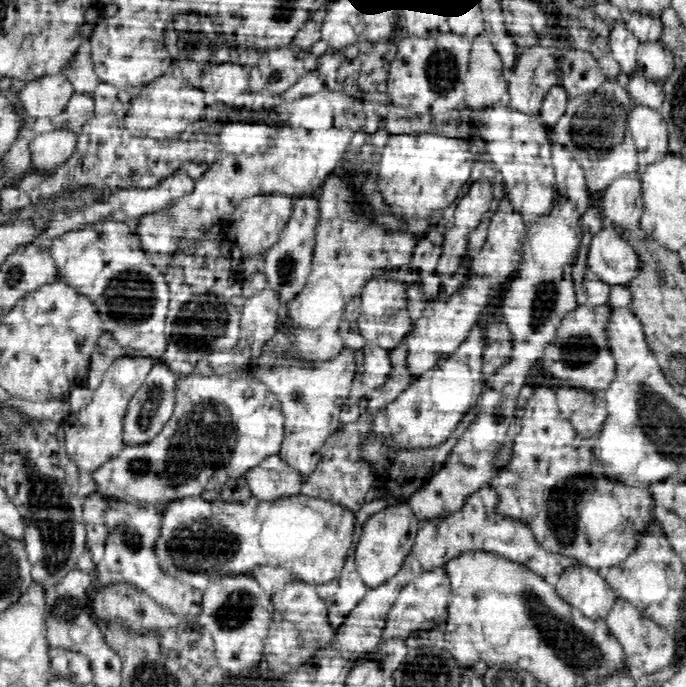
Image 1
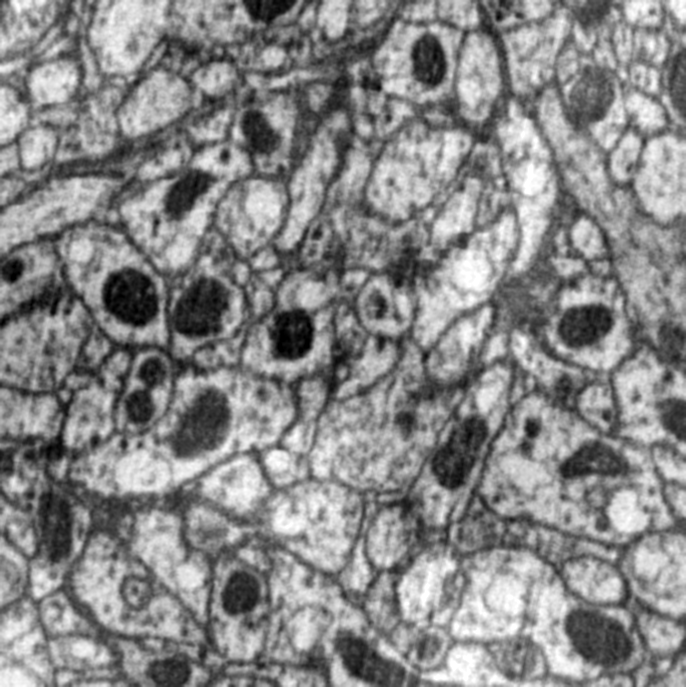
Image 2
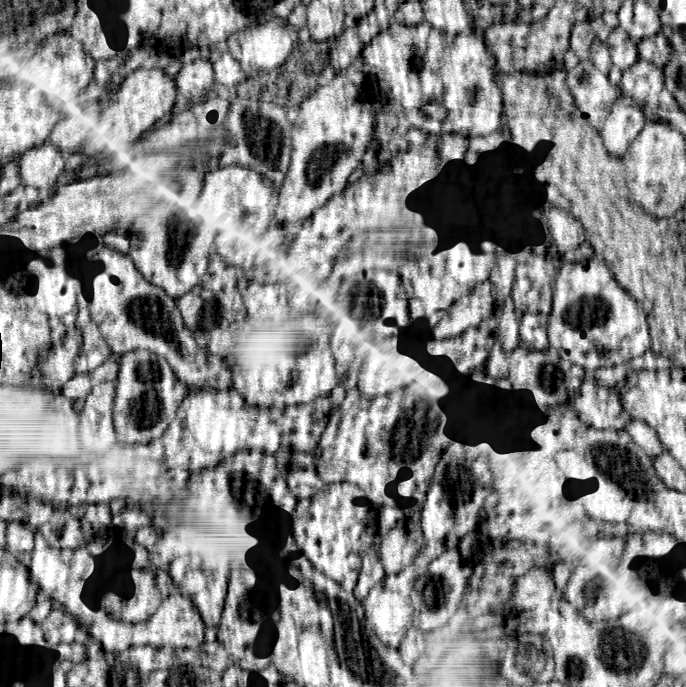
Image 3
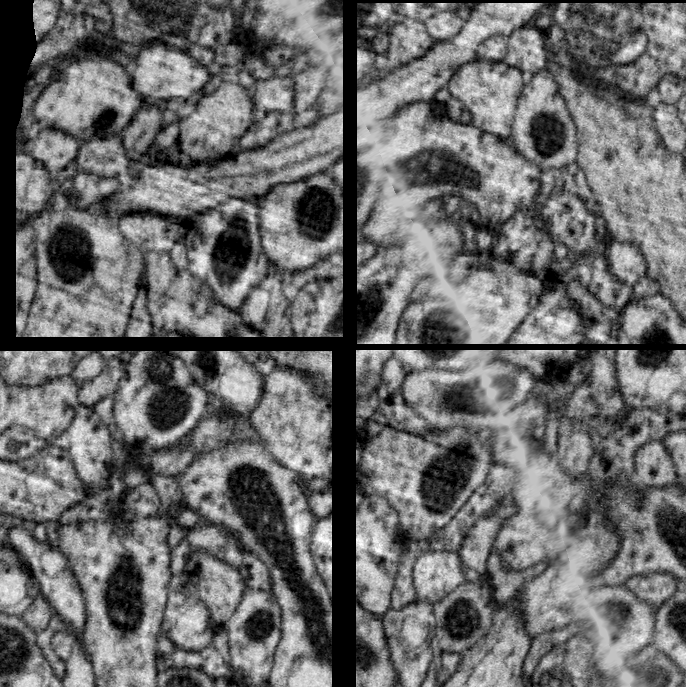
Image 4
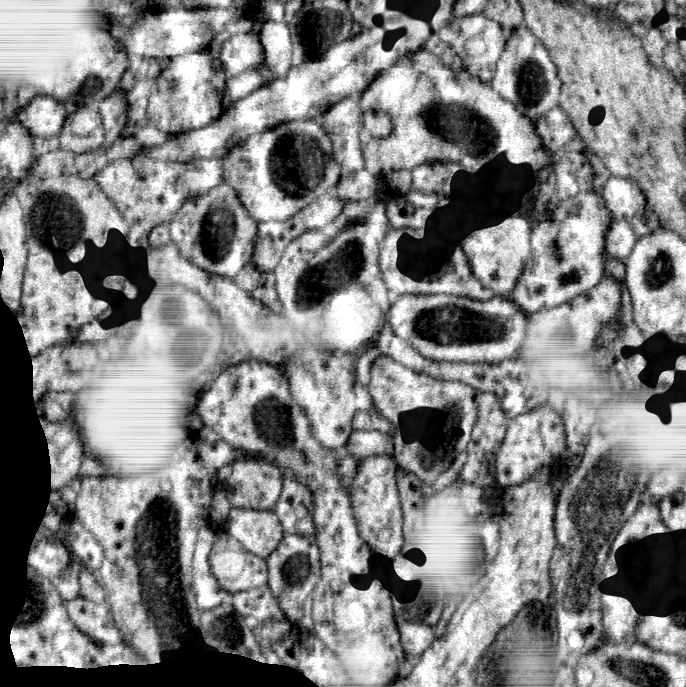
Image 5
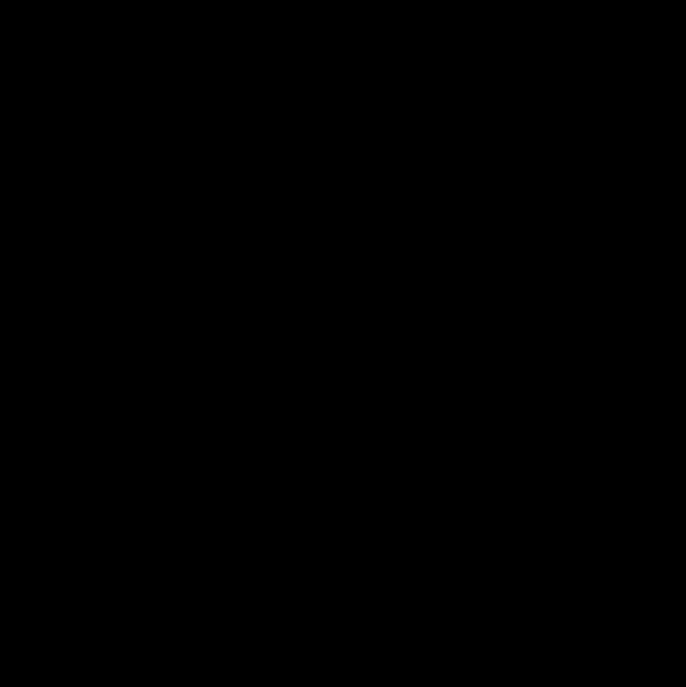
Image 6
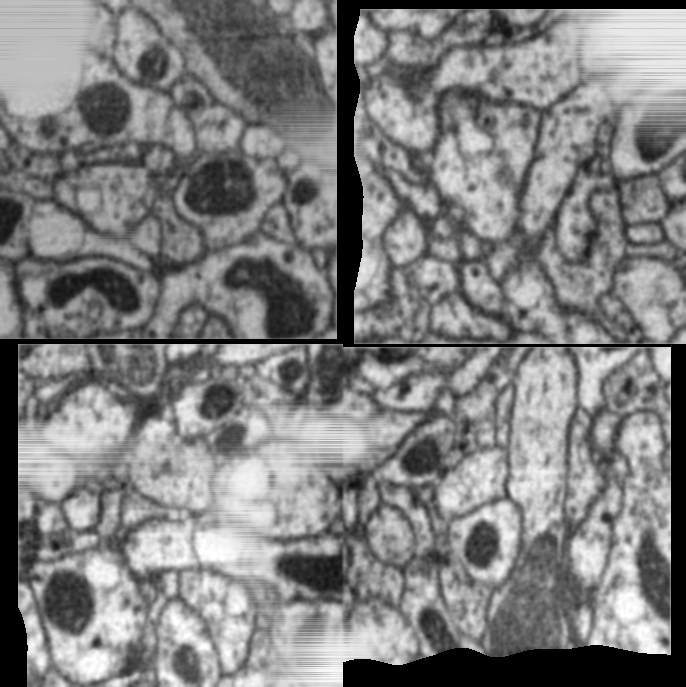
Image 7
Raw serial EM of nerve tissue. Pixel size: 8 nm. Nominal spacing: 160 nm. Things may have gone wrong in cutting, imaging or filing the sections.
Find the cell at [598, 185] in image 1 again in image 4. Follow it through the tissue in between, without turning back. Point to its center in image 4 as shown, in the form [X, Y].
[676, 138]

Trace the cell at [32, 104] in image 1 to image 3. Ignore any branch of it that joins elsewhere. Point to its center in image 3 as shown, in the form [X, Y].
[59, 70]

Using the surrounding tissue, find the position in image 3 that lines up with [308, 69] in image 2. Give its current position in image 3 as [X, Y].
[299, 61]

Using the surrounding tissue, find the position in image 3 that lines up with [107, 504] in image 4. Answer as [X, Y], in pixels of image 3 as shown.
[95, 506]

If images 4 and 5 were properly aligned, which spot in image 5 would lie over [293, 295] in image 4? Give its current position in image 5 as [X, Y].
[282, 248]

